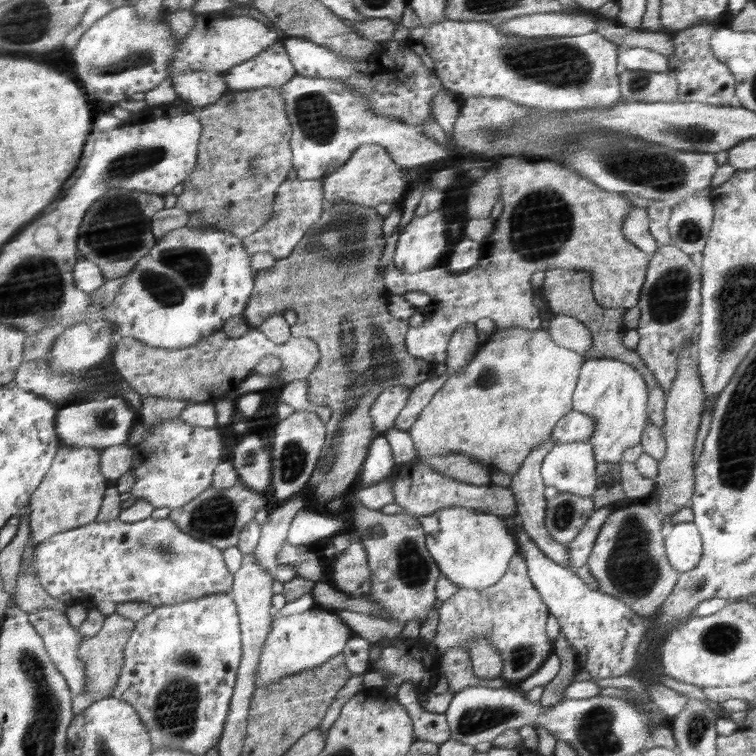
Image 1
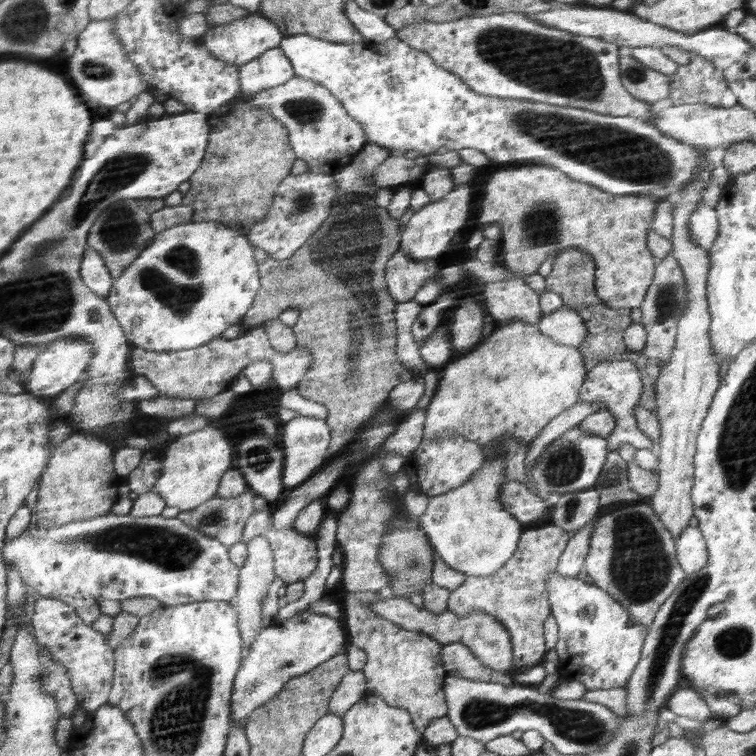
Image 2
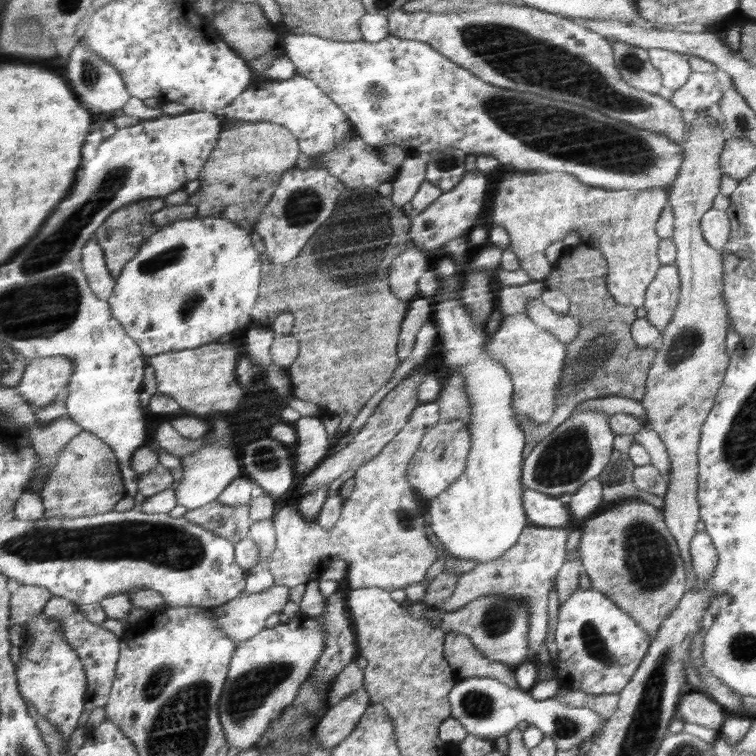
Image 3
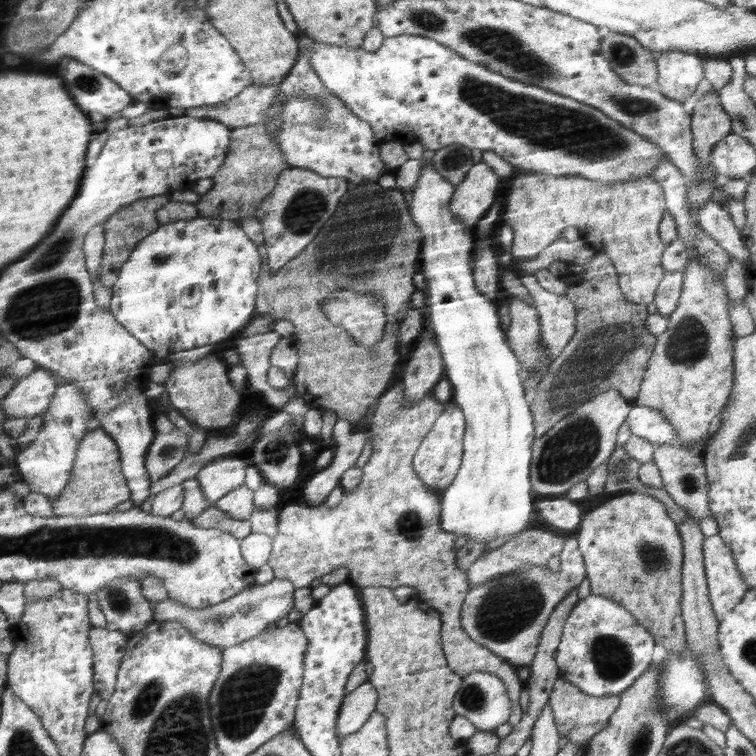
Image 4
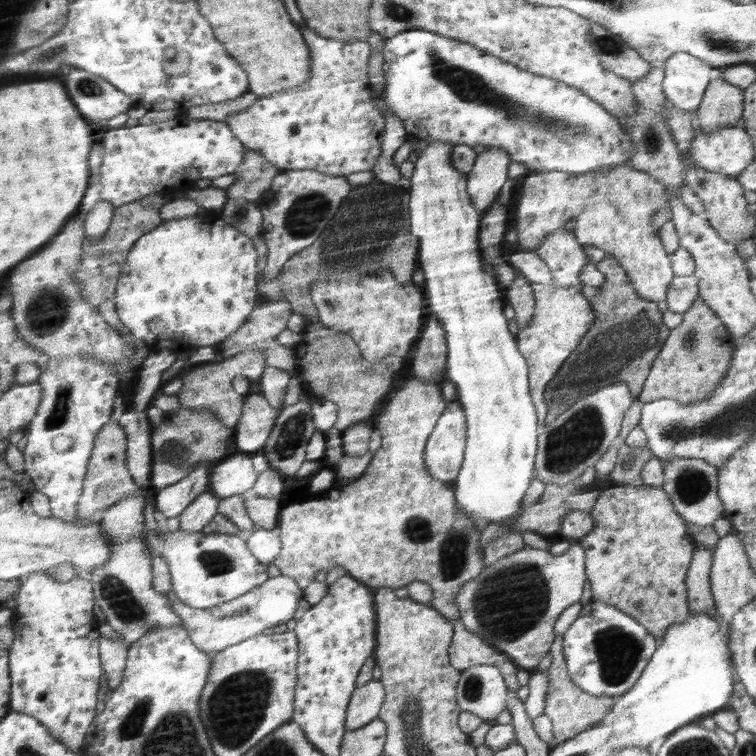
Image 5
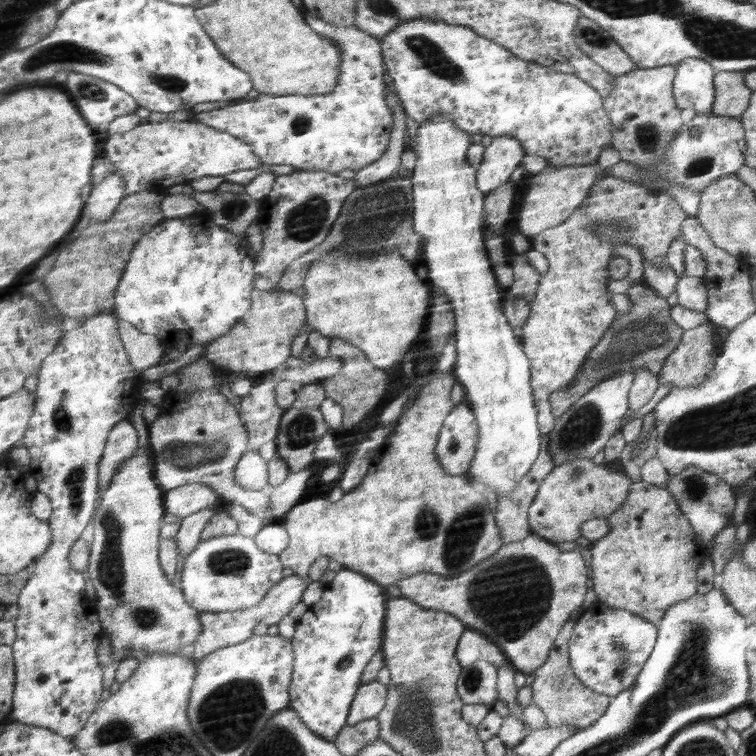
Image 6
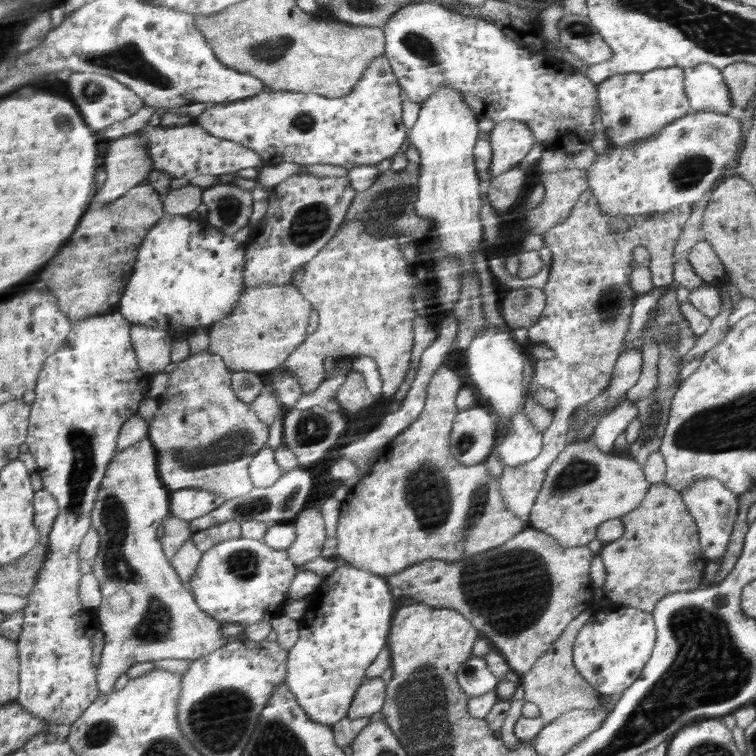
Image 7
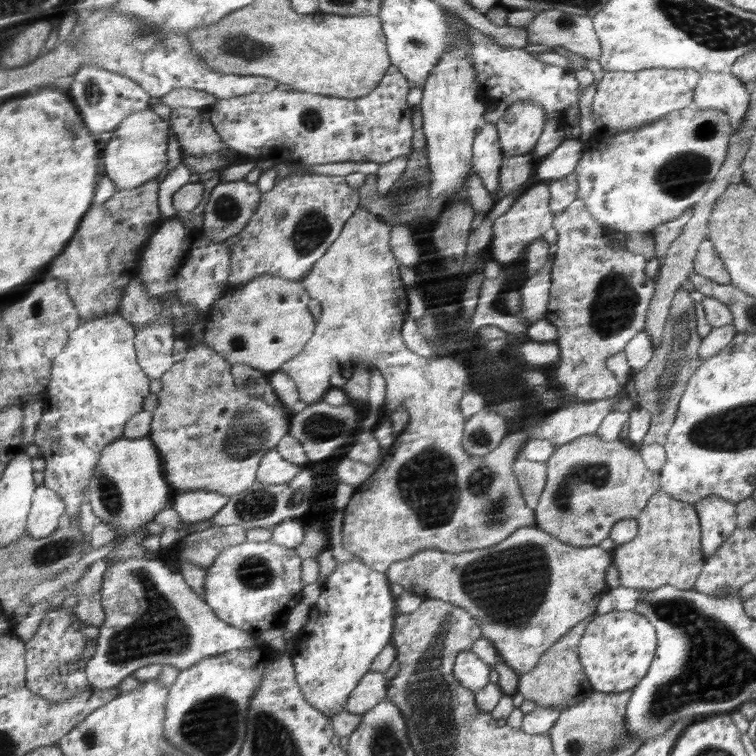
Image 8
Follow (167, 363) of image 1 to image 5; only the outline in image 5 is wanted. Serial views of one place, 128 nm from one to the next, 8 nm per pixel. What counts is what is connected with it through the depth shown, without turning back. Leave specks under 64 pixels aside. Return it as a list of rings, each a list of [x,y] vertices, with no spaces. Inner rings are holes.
[[[232,357],[212,364],[203,364],[199,368],[189,372],[183,377],[183,387],[178,393],[183,407],[194,408],[195,410],[213,410],[217,418],[226,426],[238,426],[238,418],[243,413],[243,396],[238,396],[238,391],[234,386],[234,378],[238,376],[236,370],[236,358]]]

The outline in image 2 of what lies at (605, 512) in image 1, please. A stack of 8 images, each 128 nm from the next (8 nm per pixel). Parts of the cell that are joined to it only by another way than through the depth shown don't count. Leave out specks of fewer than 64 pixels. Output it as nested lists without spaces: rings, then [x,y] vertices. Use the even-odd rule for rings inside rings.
[[[595,520],[590,521],[581,530],[572,535],[557,562],[556,571],[561,575],[570,578],[578,577],[578,573],[583,569],[586,555],[590,549],[590,535],[594,533],[594,526]]]

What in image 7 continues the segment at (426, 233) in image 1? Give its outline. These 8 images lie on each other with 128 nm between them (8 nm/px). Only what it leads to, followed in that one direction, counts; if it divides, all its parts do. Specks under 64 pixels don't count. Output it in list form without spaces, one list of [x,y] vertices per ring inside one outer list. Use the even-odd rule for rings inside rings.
[[[503,120],[488,134],[492,149],[489,178],[500,177],[517,166],[535,143],[530,127],[521,120]]]

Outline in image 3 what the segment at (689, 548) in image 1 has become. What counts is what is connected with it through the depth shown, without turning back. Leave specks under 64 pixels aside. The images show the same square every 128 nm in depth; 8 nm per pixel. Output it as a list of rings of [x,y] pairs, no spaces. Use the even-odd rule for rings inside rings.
[[[698,532],[690,546],[693,574],[704,584],[711,576],[714,567],[720,562],[720,554],[714,548],[713,540],[706,532]]]

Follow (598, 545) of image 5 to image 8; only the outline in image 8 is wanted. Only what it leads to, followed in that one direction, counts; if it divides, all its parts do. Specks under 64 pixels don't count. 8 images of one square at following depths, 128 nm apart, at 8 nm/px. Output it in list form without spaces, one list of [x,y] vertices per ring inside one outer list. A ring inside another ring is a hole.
[[[660,488],[635,519],[640,529],[638,536],[614,549],[613,563],[619,572],[619,586],[654,590],[668,584],[680,590],[692,589],[706,561],[701,550],[701,523],[697,508],[670,498]]]

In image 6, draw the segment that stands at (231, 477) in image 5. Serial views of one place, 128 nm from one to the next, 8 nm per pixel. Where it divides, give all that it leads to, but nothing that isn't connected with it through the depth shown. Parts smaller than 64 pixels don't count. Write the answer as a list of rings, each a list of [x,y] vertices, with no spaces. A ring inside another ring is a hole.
[[[249,449],[240,461],[236,470],[236,479],[242,489],[260,491],[267,490],[270,480],[268,461],[260,457],[256,450]]]

